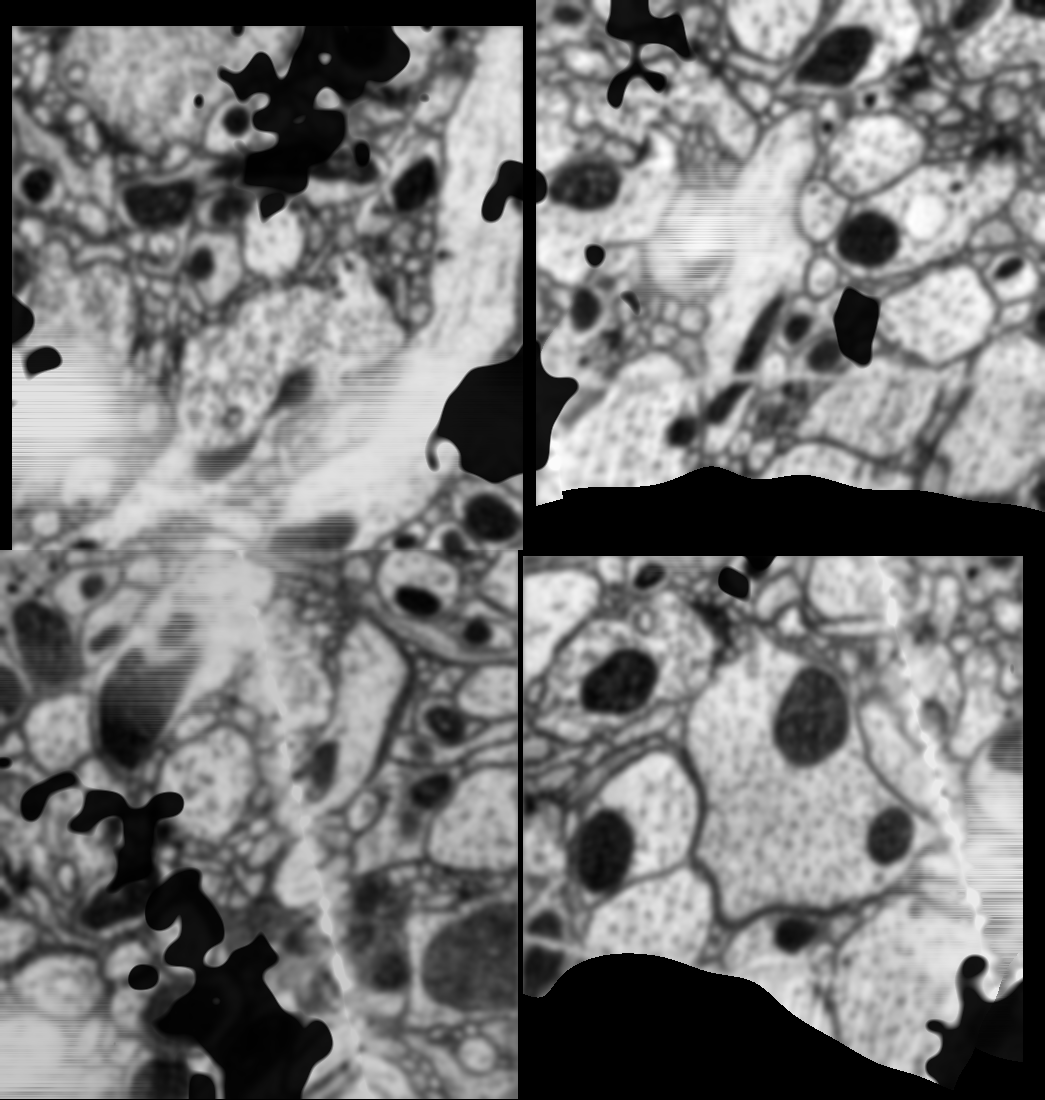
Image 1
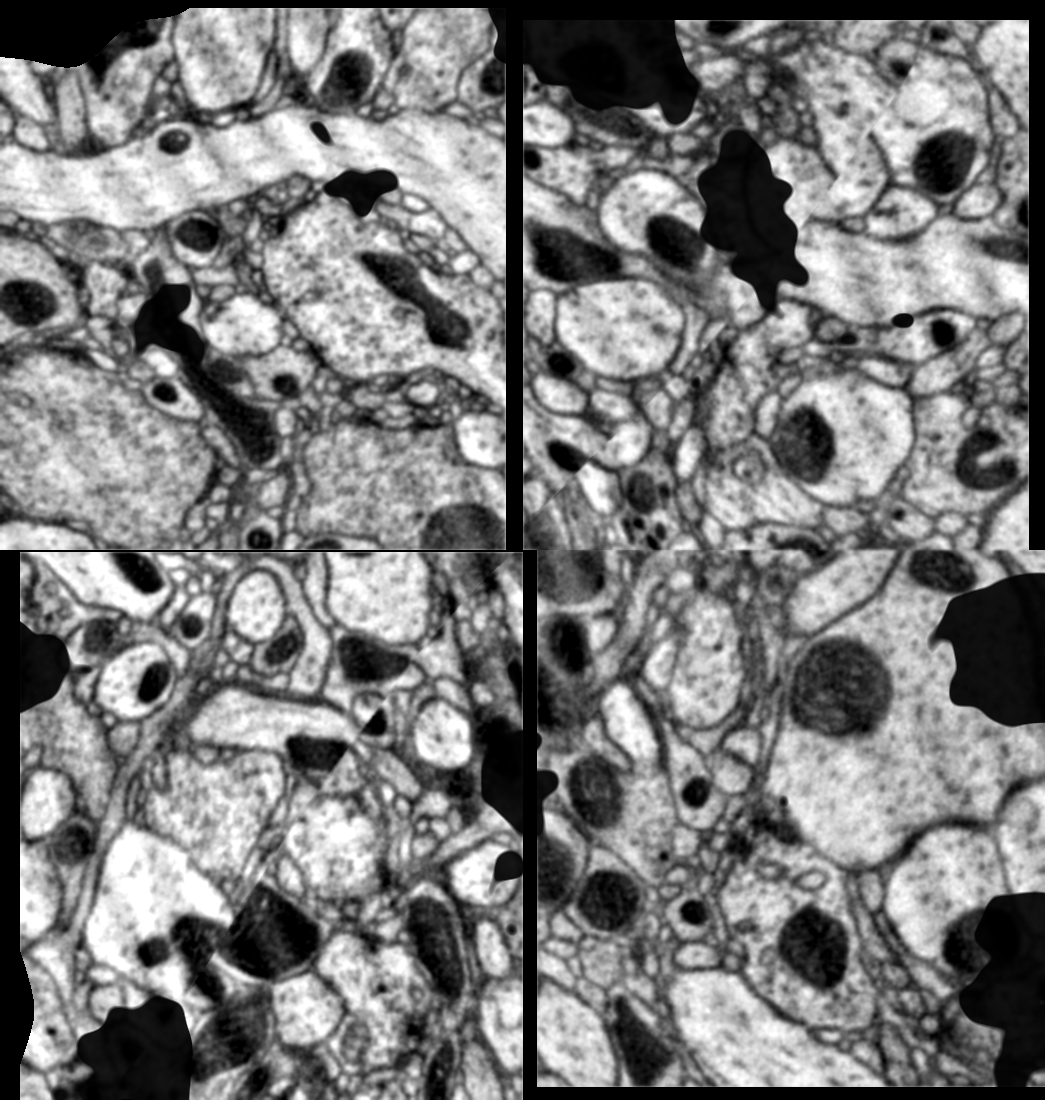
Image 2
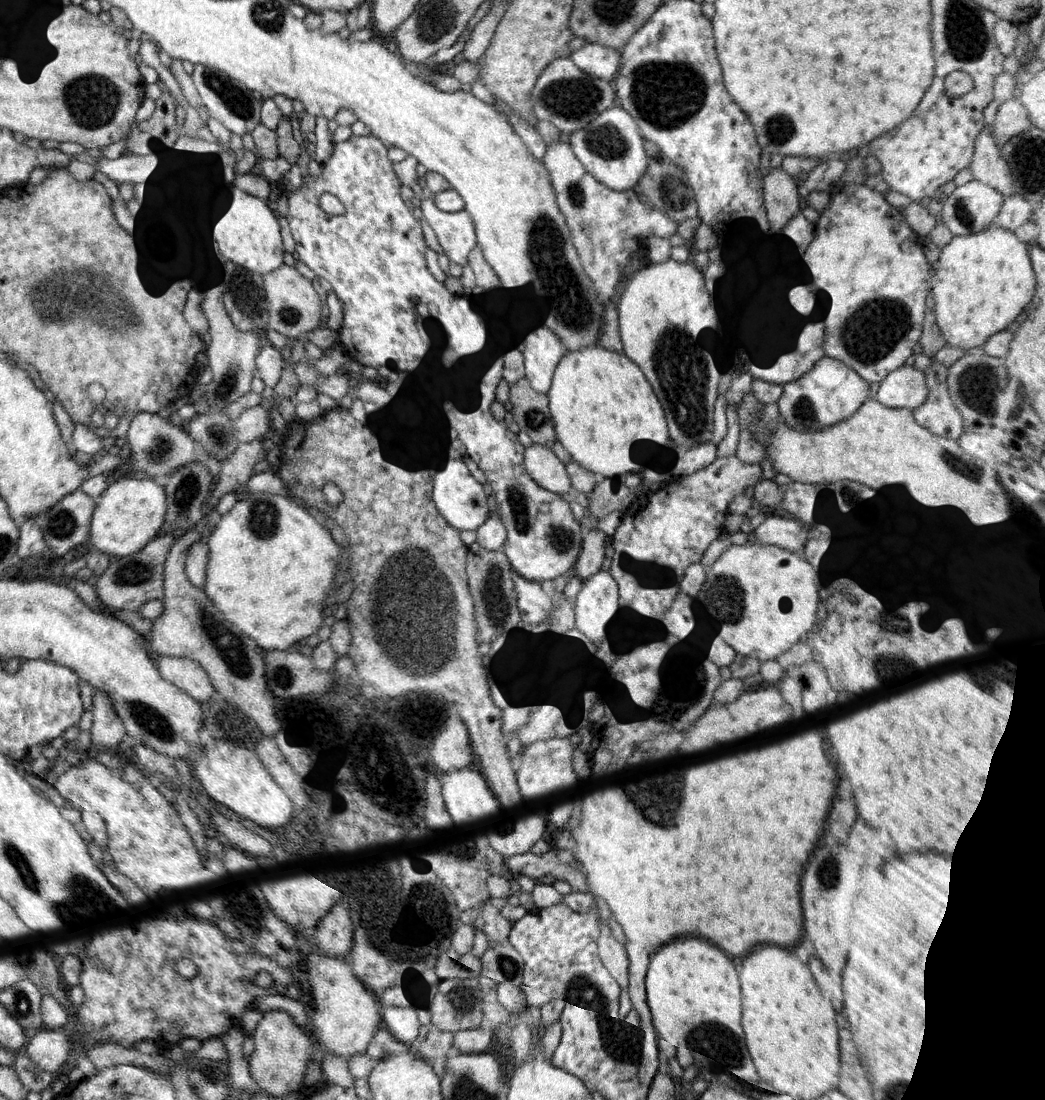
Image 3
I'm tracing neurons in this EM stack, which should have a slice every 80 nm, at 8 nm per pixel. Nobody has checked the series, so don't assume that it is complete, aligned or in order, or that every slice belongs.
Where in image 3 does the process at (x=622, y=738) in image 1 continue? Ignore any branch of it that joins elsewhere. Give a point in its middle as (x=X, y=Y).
(x=614, y=957)

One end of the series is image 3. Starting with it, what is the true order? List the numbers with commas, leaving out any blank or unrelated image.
3, 1, 2

